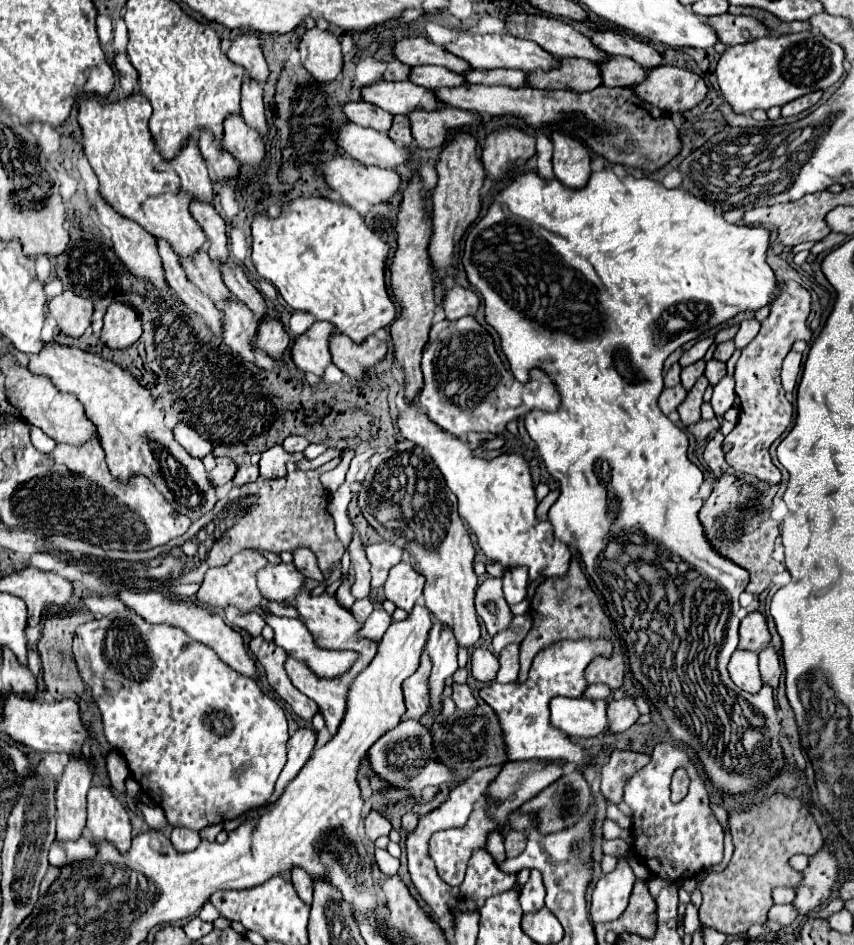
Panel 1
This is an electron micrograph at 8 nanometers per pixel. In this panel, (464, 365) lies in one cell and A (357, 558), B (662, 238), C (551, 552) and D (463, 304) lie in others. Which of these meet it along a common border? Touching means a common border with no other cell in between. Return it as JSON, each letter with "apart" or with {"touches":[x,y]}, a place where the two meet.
{"A":"apart","B":{"touches":[551,381]},"C":{"touches":[444,429]},"D":{"touches":[459,318]}}

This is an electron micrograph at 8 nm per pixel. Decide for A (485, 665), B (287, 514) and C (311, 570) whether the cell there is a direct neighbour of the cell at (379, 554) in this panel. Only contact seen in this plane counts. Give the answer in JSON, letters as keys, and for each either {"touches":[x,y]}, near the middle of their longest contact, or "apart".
{"A":"apart","B":"apart","C":"apart"}

